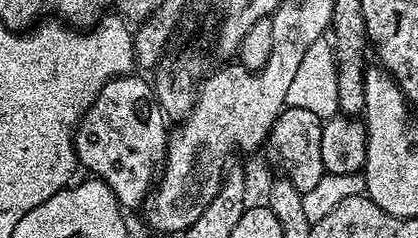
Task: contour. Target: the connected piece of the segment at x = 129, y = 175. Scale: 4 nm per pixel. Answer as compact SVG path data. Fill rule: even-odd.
M131 72L123 74L121 78L113 78L108 80L108 84L104 84L104 88L100 88L100 92L96 96L96 100L86 110L85 116L82 117L81 122L78 123L74 131L74 151L78 157L78 165L83 171L87 170L87 175L93 176L99 182L106 182L108 188L112 188L112 192L116 196L116 200L127 211L137 211L145 202L147 194L150 193L155 181L156 175L159 173L160 167L166 157L166 140L168 137L168 119L163 114L162 109L158 107L158 97L154 94L154 87L149 81L145 82L142 78L137 78L137 73Z

